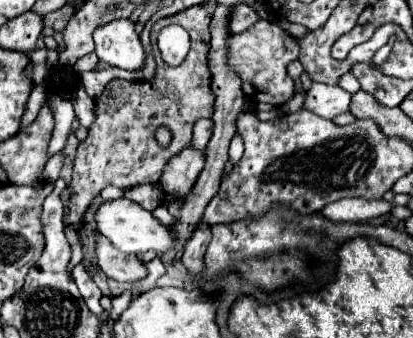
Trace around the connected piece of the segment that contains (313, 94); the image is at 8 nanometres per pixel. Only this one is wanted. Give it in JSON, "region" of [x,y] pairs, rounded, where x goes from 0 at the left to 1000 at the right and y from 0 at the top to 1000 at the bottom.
{"region":[[[758,243],[758,254],[748,260],[734,308],[734,320],[758,325],[768,343],[787,355],[806,355],[811,343],[845,331],[845,314],[850,314],[850,278],[840,266],[768,243]]]}

